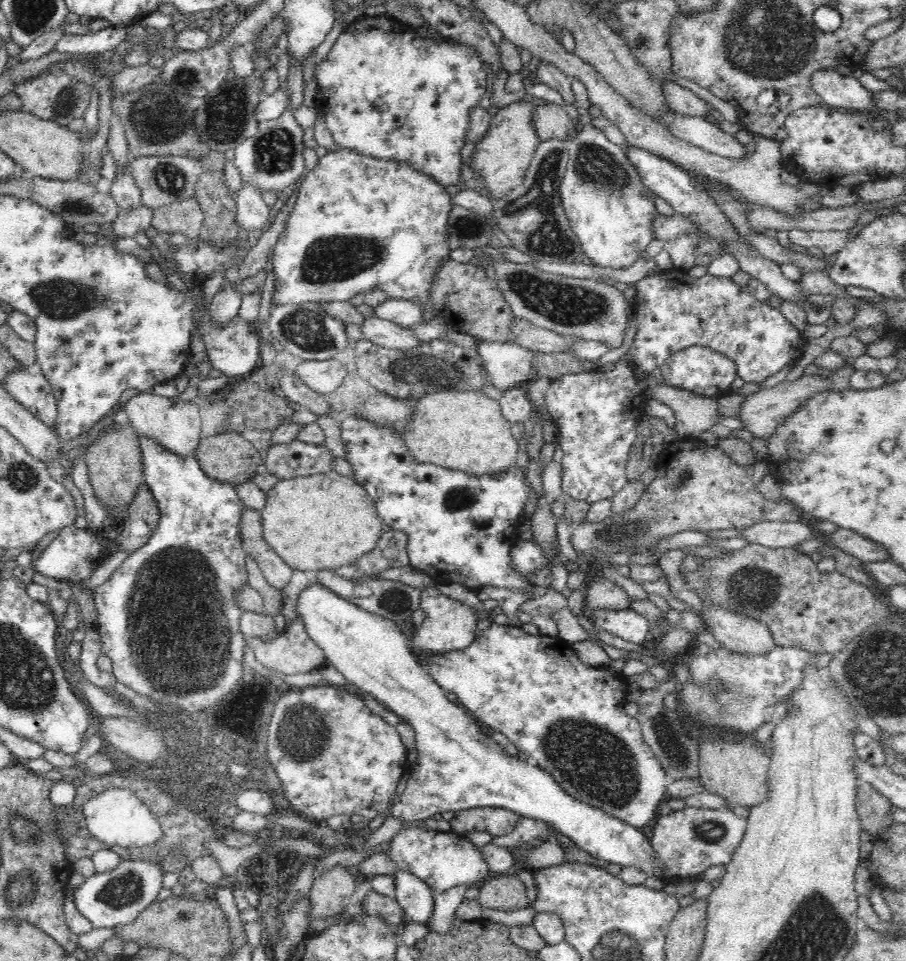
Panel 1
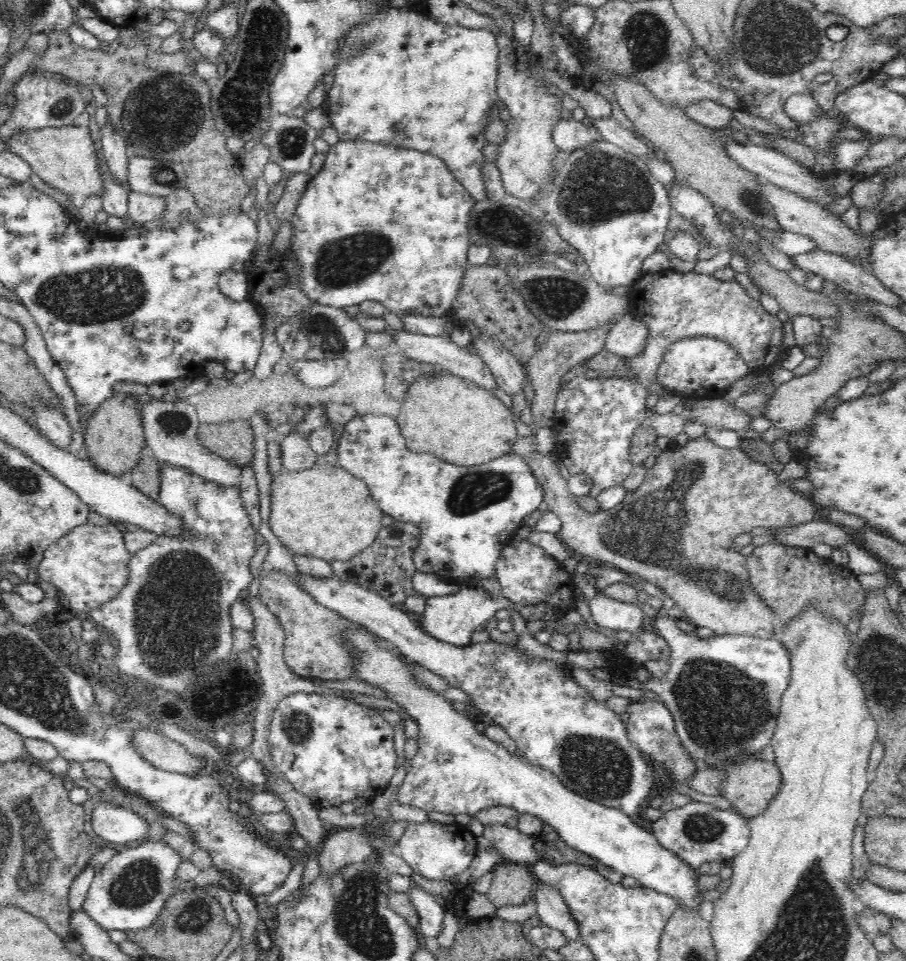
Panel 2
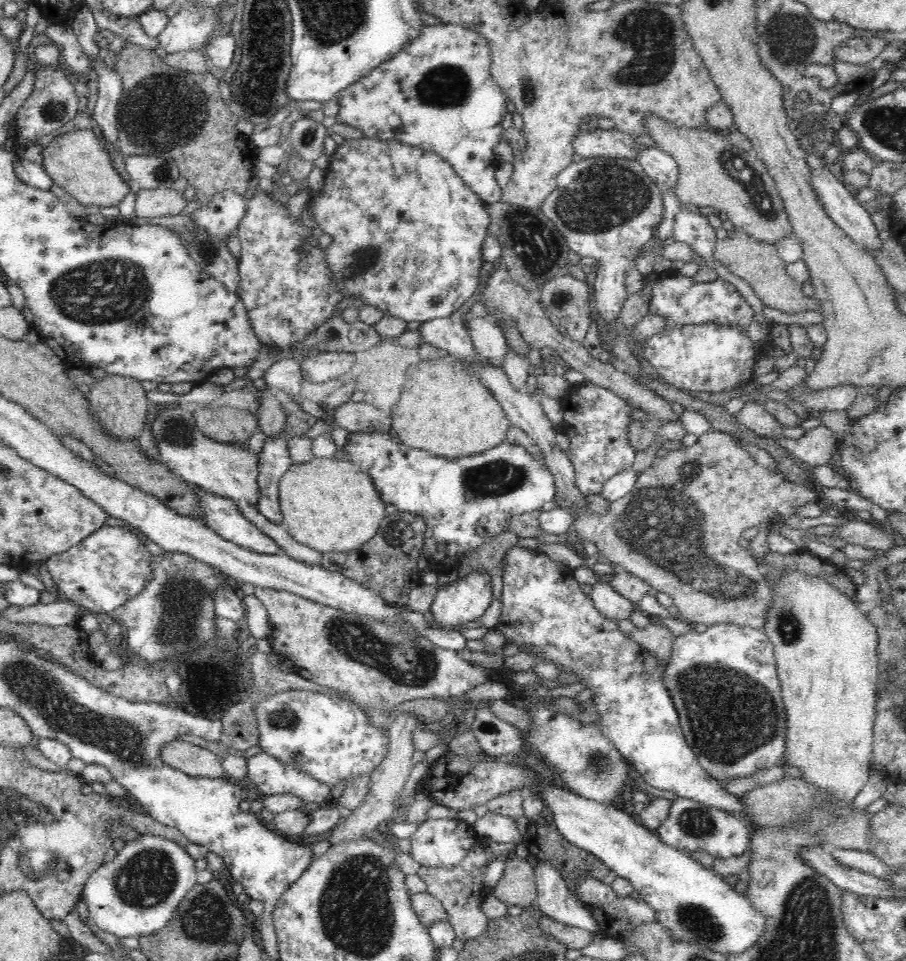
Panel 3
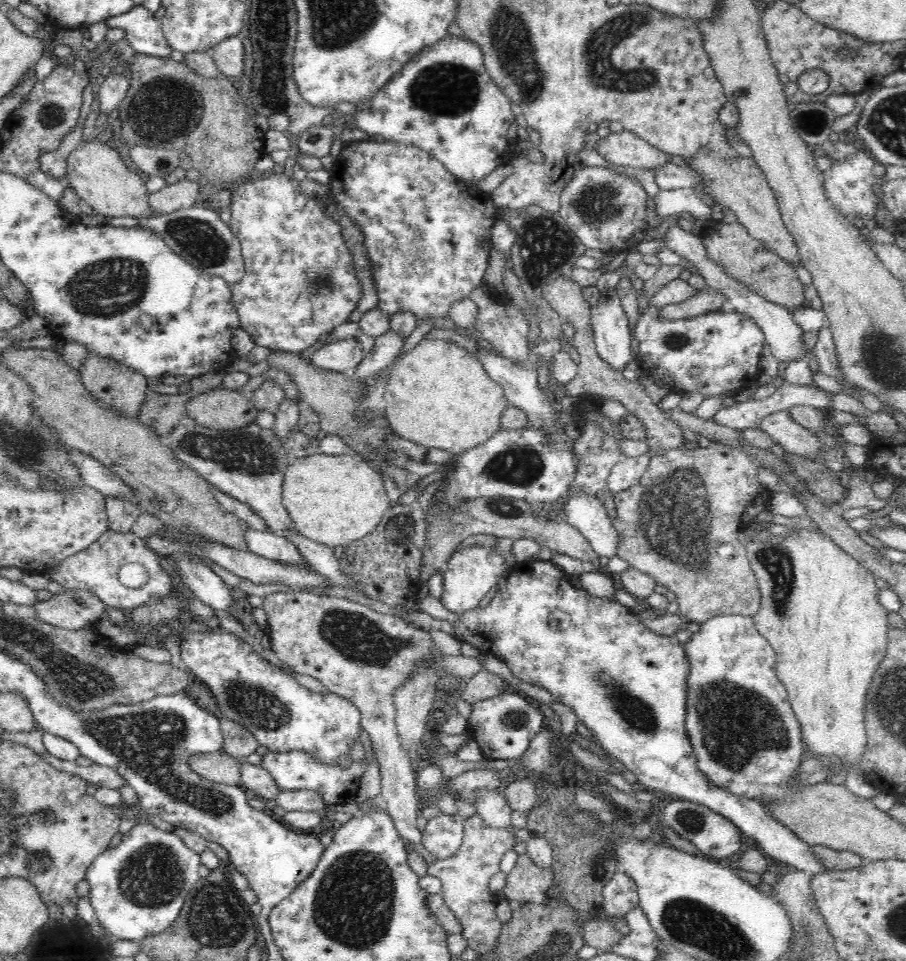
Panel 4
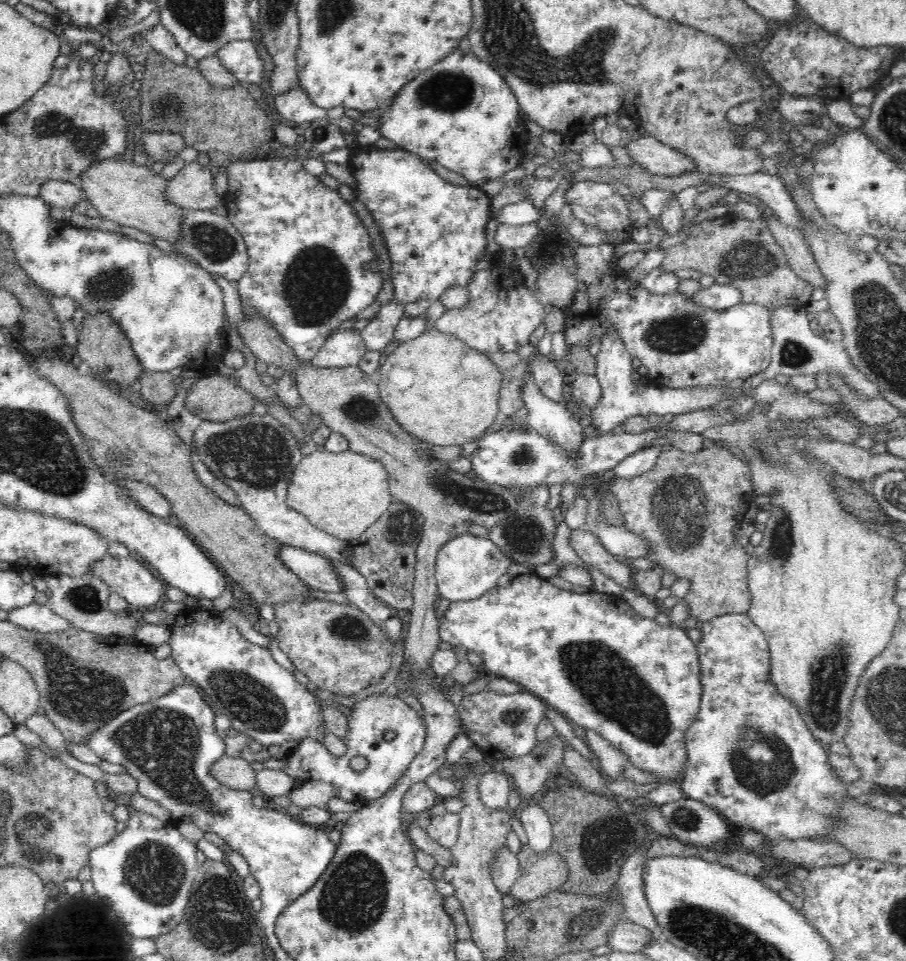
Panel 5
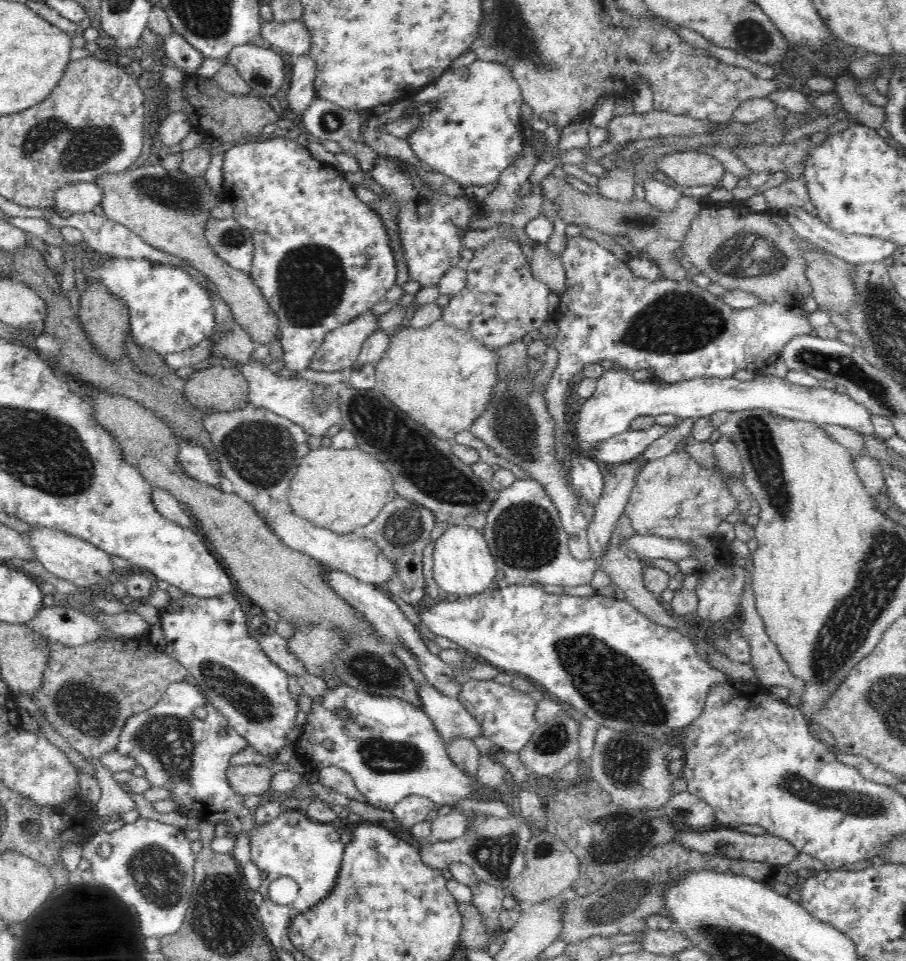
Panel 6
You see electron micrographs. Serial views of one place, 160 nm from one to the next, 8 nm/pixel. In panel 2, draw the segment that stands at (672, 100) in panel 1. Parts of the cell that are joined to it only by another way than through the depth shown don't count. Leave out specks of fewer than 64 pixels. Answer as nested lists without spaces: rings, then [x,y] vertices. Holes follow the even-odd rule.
[[[696,100],[696,103],[688,104],[683,110],[688,118],[705,127],[717,129],[735,125],[734,111],[713,100]]]

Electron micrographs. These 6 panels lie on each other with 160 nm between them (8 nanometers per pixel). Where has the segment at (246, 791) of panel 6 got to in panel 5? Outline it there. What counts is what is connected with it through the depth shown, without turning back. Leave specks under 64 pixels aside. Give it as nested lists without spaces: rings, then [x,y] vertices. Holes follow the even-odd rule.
[[[222,756],[222,759],[212,770],[212,775],[230,789],[236,791],[249,791],[258,784],[258,772],[251,764],[242,758]]]

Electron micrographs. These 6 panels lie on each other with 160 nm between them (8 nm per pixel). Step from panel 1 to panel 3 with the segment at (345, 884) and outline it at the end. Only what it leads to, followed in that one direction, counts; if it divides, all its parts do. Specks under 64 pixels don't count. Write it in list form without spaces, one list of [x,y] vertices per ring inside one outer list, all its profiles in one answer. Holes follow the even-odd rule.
[[[402,713],[391,721],[389,728],[390,750],[388,750],[385,760],[380,764],[380,768],[376,768],[376,772],[371,776],[370,792],[368,792],[366,802],[354,810],[352,816],[338,822],[331,829],[328,837],[330,846],[344,840],[368,839],[368,836],[372,836],[375,828],[382,824],[386,825],[394,814],[394,810],[398,809],[397,797],[415,766],[412,761],[415,752],[414,744],[412,744],[412,731],[418,728],[421,728],[421,719],[412,713]]]

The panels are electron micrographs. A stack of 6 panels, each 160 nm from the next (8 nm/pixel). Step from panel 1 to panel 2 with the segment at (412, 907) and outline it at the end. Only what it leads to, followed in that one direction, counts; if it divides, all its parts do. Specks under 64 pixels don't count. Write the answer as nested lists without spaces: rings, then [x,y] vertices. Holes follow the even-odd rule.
[[[412,881],[410,888],[406,890],[406,895],[418,913],[418,930],[422,935],[438,936],[442,930],[442,920],[444,920],[444,909],[440,906],[436,897],[427,890],[424,890],[416,881]]]

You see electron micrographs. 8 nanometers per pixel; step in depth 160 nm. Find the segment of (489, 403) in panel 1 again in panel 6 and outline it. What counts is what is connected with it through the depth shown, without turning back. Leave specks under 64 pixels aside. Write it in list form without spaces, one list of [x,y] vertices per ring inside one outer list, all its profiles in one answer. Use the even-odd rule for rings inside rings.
[[[442,318],[426,328],[404,326],[398,334],[389,337],[388,348],[375,365],[377,390],[412,419],[429,428],[432,434],[452,440],[457,433],[468,429],[490,402],[492,388],[497,382],[497,360],[497,349],[491,349],[477,341],[468,330],[461,330]]]

